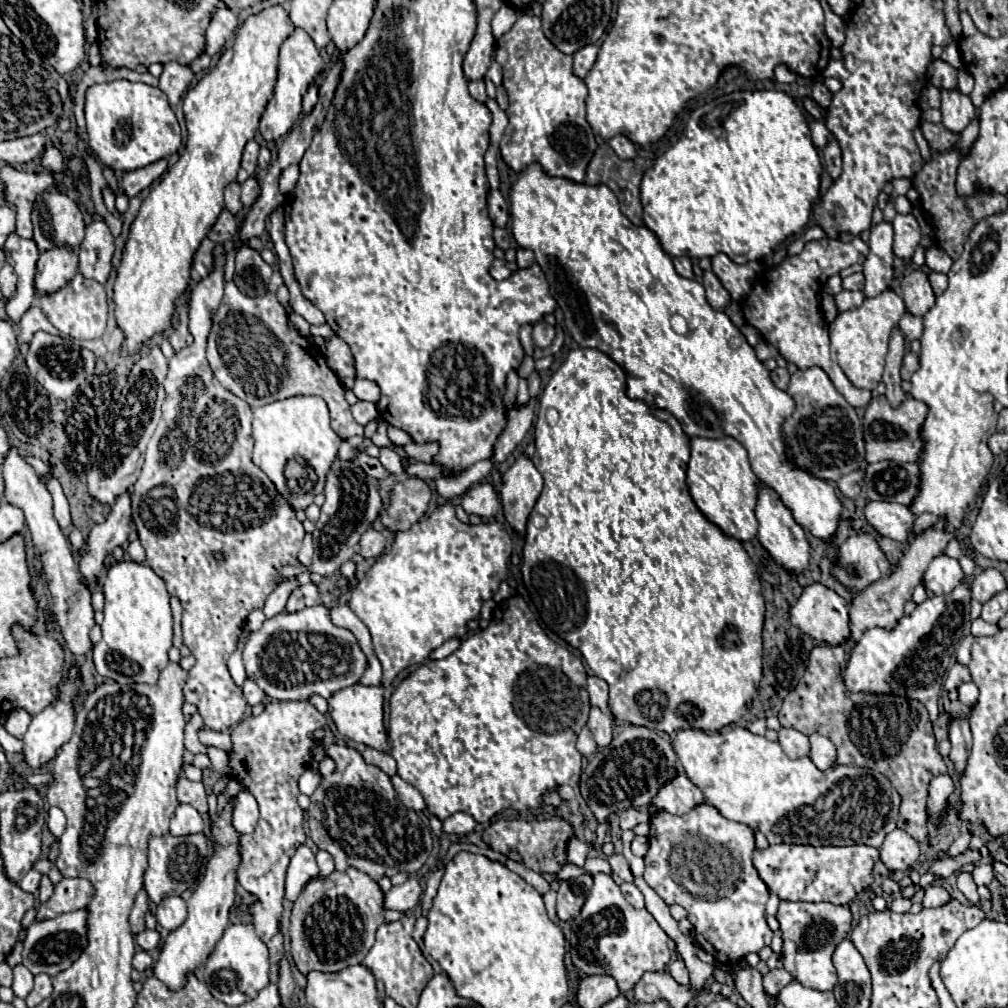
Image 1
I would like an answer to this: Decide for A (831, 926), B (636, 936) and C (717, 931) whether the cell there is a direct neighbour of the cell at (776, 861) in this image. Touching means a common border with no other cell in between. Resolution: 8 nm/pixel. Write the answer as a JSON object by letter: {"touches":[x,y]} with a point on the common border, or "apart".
{"A":{"touches":[814,902]},"B":"apart","C":{"touches":[758,872]}}

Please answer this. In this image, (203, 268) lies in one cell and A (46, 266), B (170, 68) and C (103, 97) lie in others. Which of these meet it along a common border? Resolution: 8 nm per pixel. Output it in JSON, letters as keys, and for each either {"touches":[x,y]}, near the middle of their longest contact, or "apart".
{"A":"apart","B":"apart","C":"apart"}

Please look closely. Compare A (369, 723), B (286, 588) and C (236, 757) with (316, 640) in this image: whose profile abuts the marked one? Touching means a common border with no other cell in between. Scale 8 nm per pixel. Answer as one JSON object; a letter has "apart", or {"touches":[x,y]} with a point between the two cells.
{"A":{"touches":[341,689]},"B":{"touches":[276,614]},"C":{"touches":[287,700]}}

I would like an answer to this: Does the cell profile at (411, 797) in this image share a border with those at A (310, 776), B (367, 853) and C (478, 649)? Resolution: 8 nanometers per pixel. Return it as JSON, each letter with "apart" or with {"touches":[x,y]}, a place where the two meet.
{"A":"apart","B":{"touches":[399,798]},"C":{"touches":[415,788]}}

